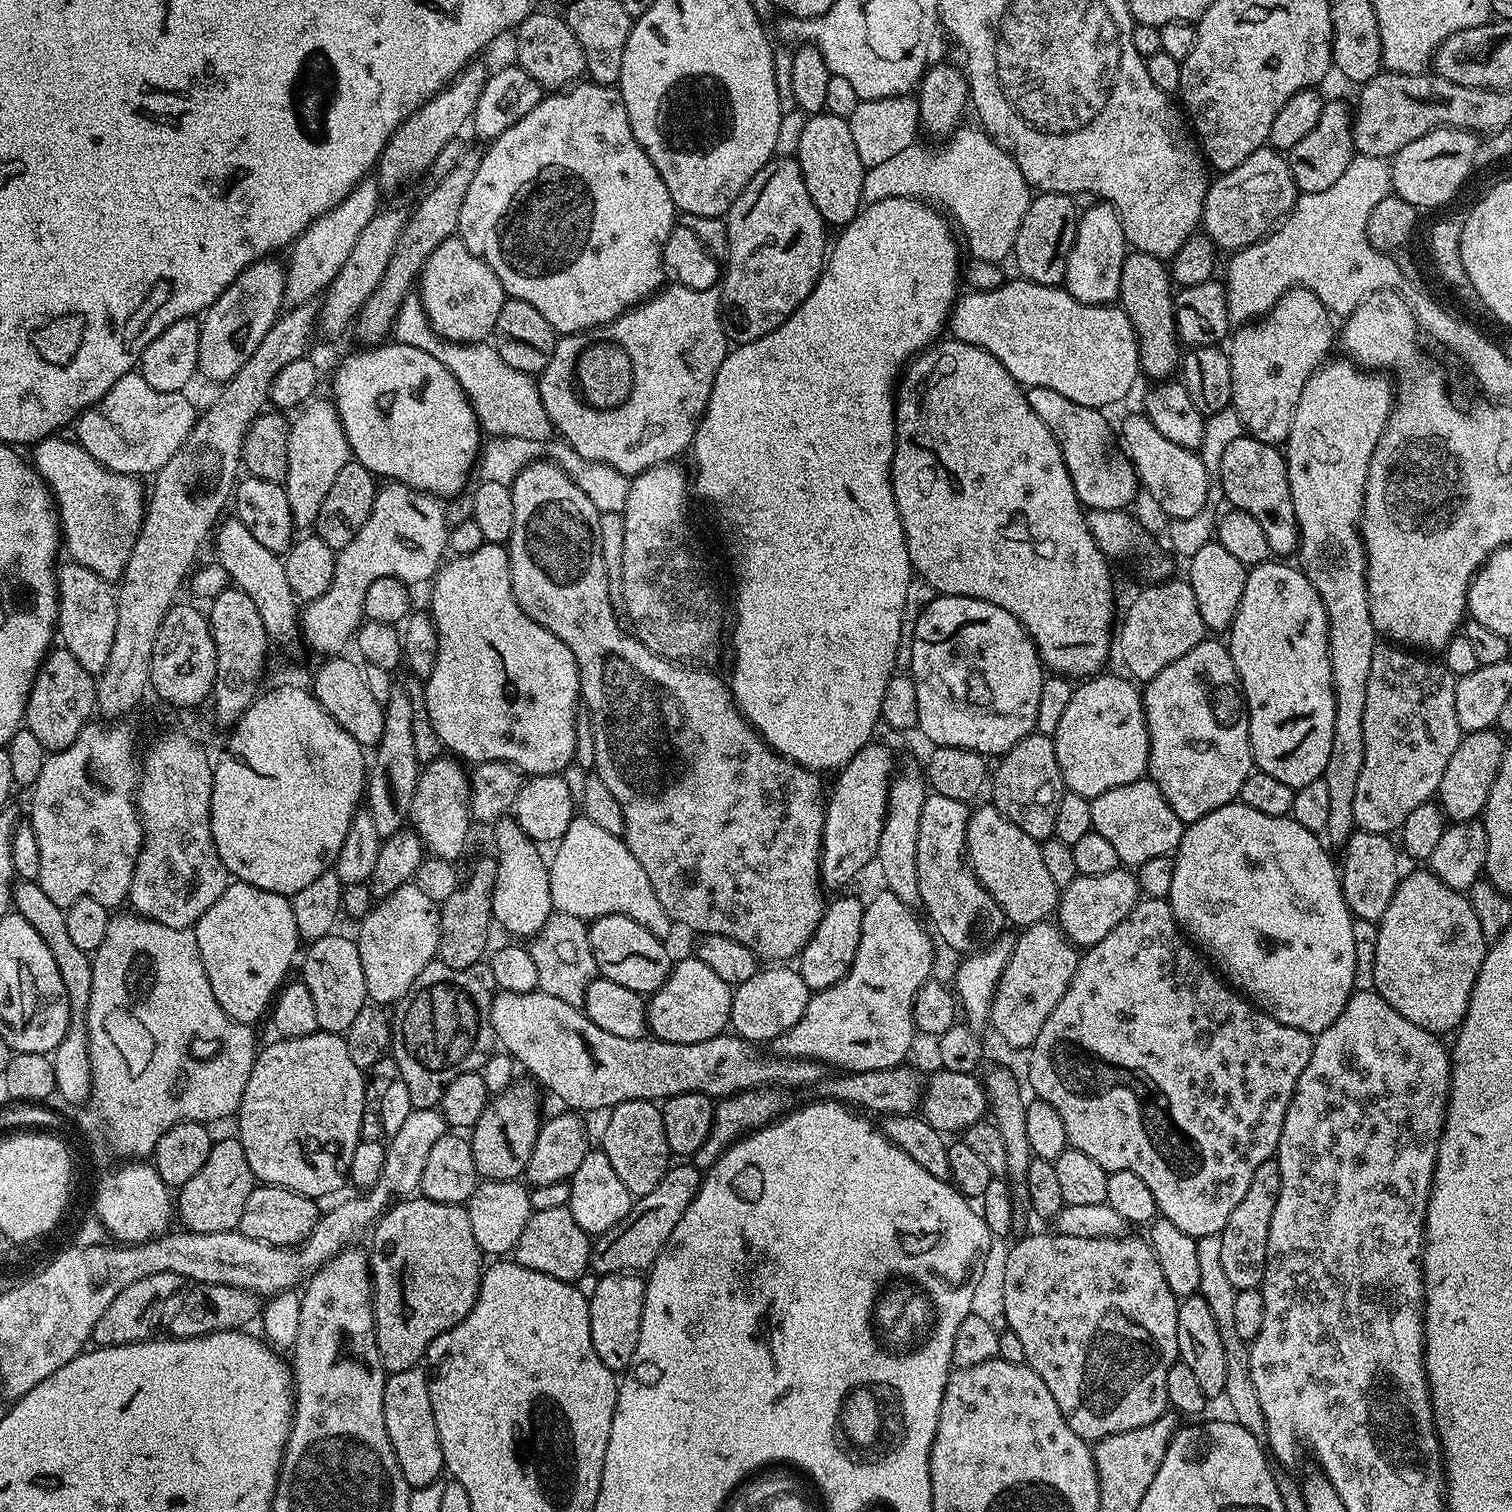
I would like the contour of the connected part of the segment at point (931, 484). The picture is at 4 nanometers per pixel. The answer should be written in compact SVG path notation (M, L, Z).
M940 338L908 361L894 392L894 411L896 445L892 455L892 489L915 575L935 588L937 593L945 596L973 596L1013 612L1028 632L1028 637L1036 643L1045 669L1069 678L1091 678L1097 675L1103 669L1100 667L1107 662L1108 655L1111 652L1113 655L1114 625L1118 620L1116 592L1112 589L1112 572L1108 569L1110 560L1090 534L1080 499L1074 490L1074 482L1062 458L1062 450L1046 422L1042 422L1042 418L1030 410L1025 389L1008 373L1006 366L994 358L994 354L961 340Z

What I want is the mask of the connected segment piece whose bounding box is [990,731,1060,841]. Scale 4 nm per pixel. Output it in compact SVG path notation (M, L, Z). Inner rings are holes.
M1033 731L1031 736L1024 736L1012 747L1011 750L1005 752L1003 756L999 757L997 766L995 765L994 771L990 776L990 792L992 788L992 800L990 800L991 807L997 808L1006 818L1010 818L1010 822L1014 822L1014 826L1018 826L1018 830L1026 830L1026 834L1030 834L1030 838L1043 841L1053 837L1052 831L1054 830L1054 820L1046 820L1046 818L1038 818L1040 814L1038 812L1024 812L1026 808L1022 808L1022 804L1026 800L1032 800L1028 798L1030 796L1030 774L1028 774L1028 768L1032 766L1030 760L1034 762L1044 762L1048 764L1050 762L1050 778L1054 782L1054 778L1060 778L1060 767L1058 766L1058 758L1056 757L1056 751L1054 750L1054 739L1050 736L1044 736L1040 732Z

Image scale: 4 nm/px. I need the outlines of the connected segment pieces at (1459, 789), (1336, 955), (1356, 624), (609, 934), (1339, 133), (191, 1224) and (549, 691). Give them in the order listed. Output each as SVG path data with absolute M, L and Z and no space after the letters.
M1492 728L1461 735L1454 754L1450 754L1450 762L1446 762L1438 793L1438 803L1449 821L1470 822L1483 813L1490 786L1494 786L1498 766L1502 762L1505 743L1505 737Z
M1233 802L1198 818L1185 827L1180 844L1174 853L1170 890L1166 897L1168 905L1172 907L1172 917L1190 937L1191 943L1203 949L1213 961L1216 959L1224 967L1225 973L1223 972L1223 975L1241 993L1247 994L1250 998L1258 998L1257 1008L1261 1008L1270 1018L1282 1022L1282 1026L1294 1026L1294 1030L1313 1034L1326 1030L1326 1026L1330 1026L1330 1022L1334 1022L1334 1018L1338 1018L1338 1014L1346 1006L1346 1002L1351 998L1357 987L1356 983L1358 983L1356 955L1354 954L1354 932L1352 930L1354 917L1349 912L1348 903L1345 902L1340 889L1340 874L1337 865L1334 860L1332 864L1327 850L1329 851L1317 833L1306 830L1306 826L1298 826L1298 822L1293 820L1291 815L1261 814L1260 811L1254 810L1250 806Z
M1332 358L1321 364L1306 382L1306 386L1302 386L1302 394L1292 412L1292 424L1288 427L1286 441L1290 498L1294 502L1294 518L1298 529L1298 567L1310 582L1310 586L1318 590L1328 619L1328 653L1336 717L1330 762L1326 762L1326 770L1322 777L1330 798L1330 818L1326 818L1322 836L1329 845L1336 846L1343 846L1356 828L1352 806L1354 786L1358 782L1364 757L1362 710L1366 710L1366 682L1370 678L1370 662L1374 650L1378 647L1378 633L1368 610L1364 543L1360 537L1360 511L1364 508L1364 487L1368 469L1372 467L1376 443L1386 426L1394 403L1394 384L1387 375L1376 370L1361 370L1351 359L1343 359Z
M622 914L599 916L588 924L588 941L596 959L597 973L605 980L618 982L618 986L626 986L626 990L641 994L657 992L672 972L674 956L668 953L665 941L650 934L646 926L638 926L634 918Z
M1329 99L1318 118L1318 126L1314 126L1314 130L1310 130L1310 134L1306 134L1302 142L1287 149L1288 169L1292 171L1294 182L1301 193L1325 192L1330 190L1330 186L1334 186L1334 182L1338 182L1338 178L1342 178L1354 155L1352 118L1349 105L1347 108L1340 100Z
M217 1139L210 1150L210 1158L202 1162L202 1170L198 1170L198 1174L194 1174L194 1178L178 1190L174 1200L178 1220L190 1232L235 1232L240 1226L246 1198L250 1198L257 1184L256 1176L250 1170L250 1162L246 1162L246 1150L242 1150L239 1139Z
M485 542L481 548L474 550L474 554L466 554L449 559L437 571L431 581L432 587L432 608L430 615L436 623L438 630L438 662L434 662L434 670L426 677L424 684L424 697L426 698L426 710L434 730L438 734L441 745L448 748L453 757L467 762L472 760L473 765L485 764L491 760L502 760L506 764L515 766L521 773L533 776L555 776L563 773L564 767L572 760L576 752L576 717L578 715L578 701L580 695L580 671L578 664L574 662L574 654L570 654L570 646L562 642L550 630L546 630L538 622L534 622L518 606L518 602L512 593L512 575L510 574L510 562L508 561L508 550L502 544L490 544Z

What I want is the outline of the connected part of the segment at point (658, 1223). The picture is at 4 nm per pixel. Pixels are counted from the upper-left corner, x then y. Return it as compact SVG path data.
M676 1162L669 1167L668 1171L658 1182L658 1186L654 1186L654 1190L650 1190L650 1194L638 1196L633 1199L632 1208L626 1214L626 1218L622 1218L622 1222L618 1222L614 1226L610 1226L610 1230L606 1230L601 1236L595 1237L592 1244L592 1255L590 1257L590 1268L597 1277L609 1276L615 1272L631 1272L639 1273L639 1268L643 1270L651 1269L652 1263L656 1260L656 1256L664 1247L665 1242L670 1238L670 1234L674 1230L674 1226L678 1226L678 1218L682 1218L682 1214L686 1214L686 1210L690 1206L690 1202L698 1194L700 1189L700 1181L702 1179L701 1169L697 1168L692 1162Z

